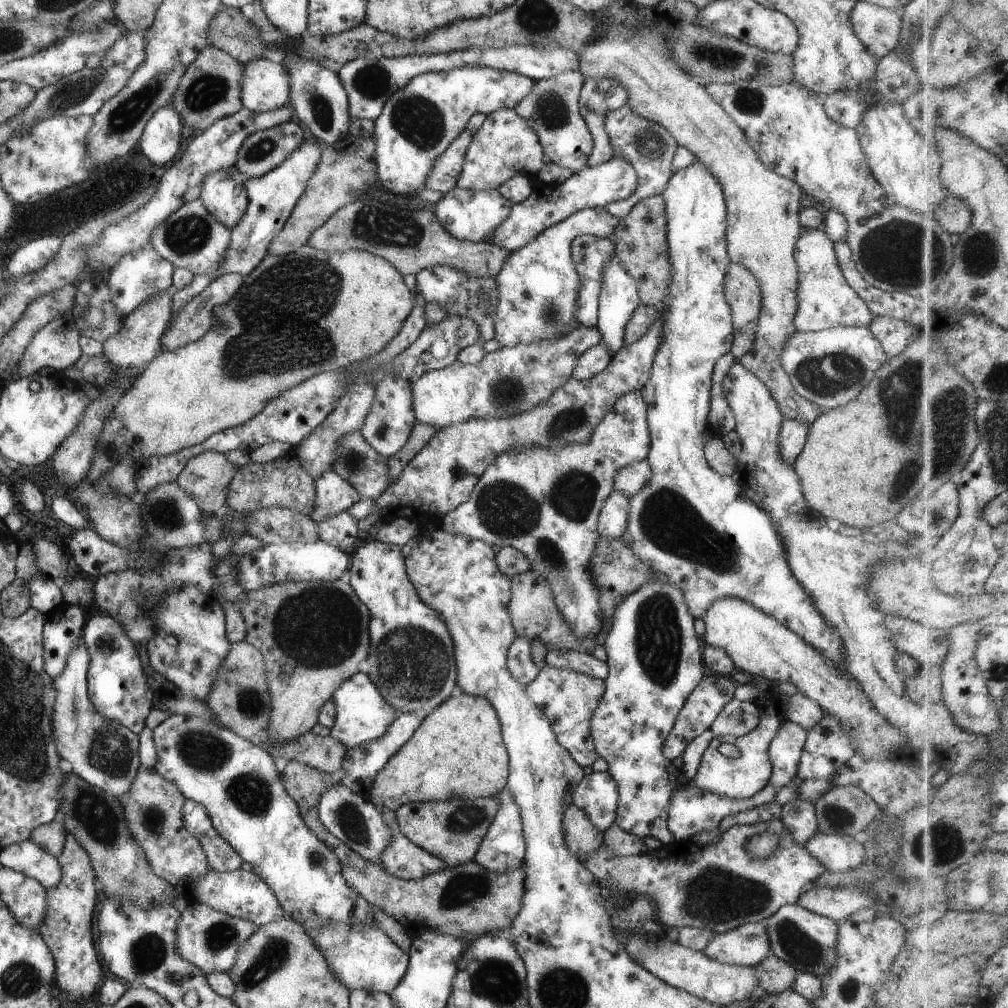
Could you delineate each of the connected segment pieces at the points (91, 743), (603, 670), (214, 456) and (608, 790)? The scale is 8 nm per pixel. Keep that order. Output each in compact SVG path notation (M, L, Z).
M84 642L68 655L66 666L55 679L53 687L57 690L53 712L53 735L61 758L72 765L72 773L93 787L124 799L131 782L136 778L141 766L138 756L139 735L118 721L104 718L98 714L89 700L87 670L90 655Z
M554 649L547 652L545 661L548 666L569 671L576 671L589 677L606 680L609 673L607 663L594 658L594 656L576 651L563 651Z
M206 451L188 461L177 483L195 498L204 515L214 515L224 506L236 471L235 464L225 454Z
M593 771L578 783L572 795L573 803L582 809L592 824L604 832L615 822L618 790L608 771Z

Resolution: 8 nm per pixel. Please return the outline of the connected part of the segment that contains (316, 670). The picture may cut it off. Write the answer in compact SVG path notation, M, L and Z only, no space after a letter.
M340 578L335 581L298 581L298 582L281 582L257 588L246 593L246 598L239 604L243 619L247 626L247 633L245 641L249 642L260 650L265 660L264 671L267 678L270 693L270 710L271 717L267 726L269 735L273 741L283 743L284 741L292 740L301 734L306 734L312 730L312 727L317 723L319 717L319 709L323 704L326 704L334 696L334 691L342 684L343 680L349 679L354 673L358 673L358 664L362 660L366 660L369 655L370 635L369 622L370 611L369 608L358 598L352 585L347 578Z

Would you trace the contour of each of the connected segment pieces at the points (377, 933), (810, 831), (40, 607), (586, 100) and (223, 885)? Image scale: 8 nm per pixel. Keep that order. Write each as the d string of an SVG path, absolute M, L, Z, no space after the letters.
M339 925L338 927L317 927L306 929L314 944L324 953L330 970L350 990L370 989L389 995L404 978L409 965L409 953L398 945L380 928L358 928Z
M790 799L781 810L781 821L799 845L804 846L819 830L815 803Z
M38 573L27 584L29 590L30 607L34 607L43 615L56 608L63 600L59 581Z
M586 79L579 94L579 111L593 136L593 149L587 166L595 167L613 156L613 146L607 133L607 113L627 104L627 90L614 79Z
M241 868L226 872L210 869L197 880L189 896L191 900L198 900L203 905L211 906L224 914L250 921L256 928L280 920L286 915L272 889L253 871L244 871Z

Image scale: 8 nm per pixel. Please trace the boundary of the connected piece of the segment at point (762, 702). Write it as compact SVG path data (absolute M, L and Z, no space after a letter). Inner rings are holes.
M762 690L762 695L757 698L757 706L760 707L760 722L758 726L748 734L741 737L732 735L718 735L710 742L710 745L702 755L697 771L690 781L683 781L682 775L678 776L678 786L692 784L702 791L708 791L728 799L747 799L760 792L768 784L772 774L772 765L769 759L768 747L772 739L778 734L780 727L786 722L786 700L788 697L778 696L777 690ZM722 743L734 744L740 751L739 756L728 757L718 751Z

